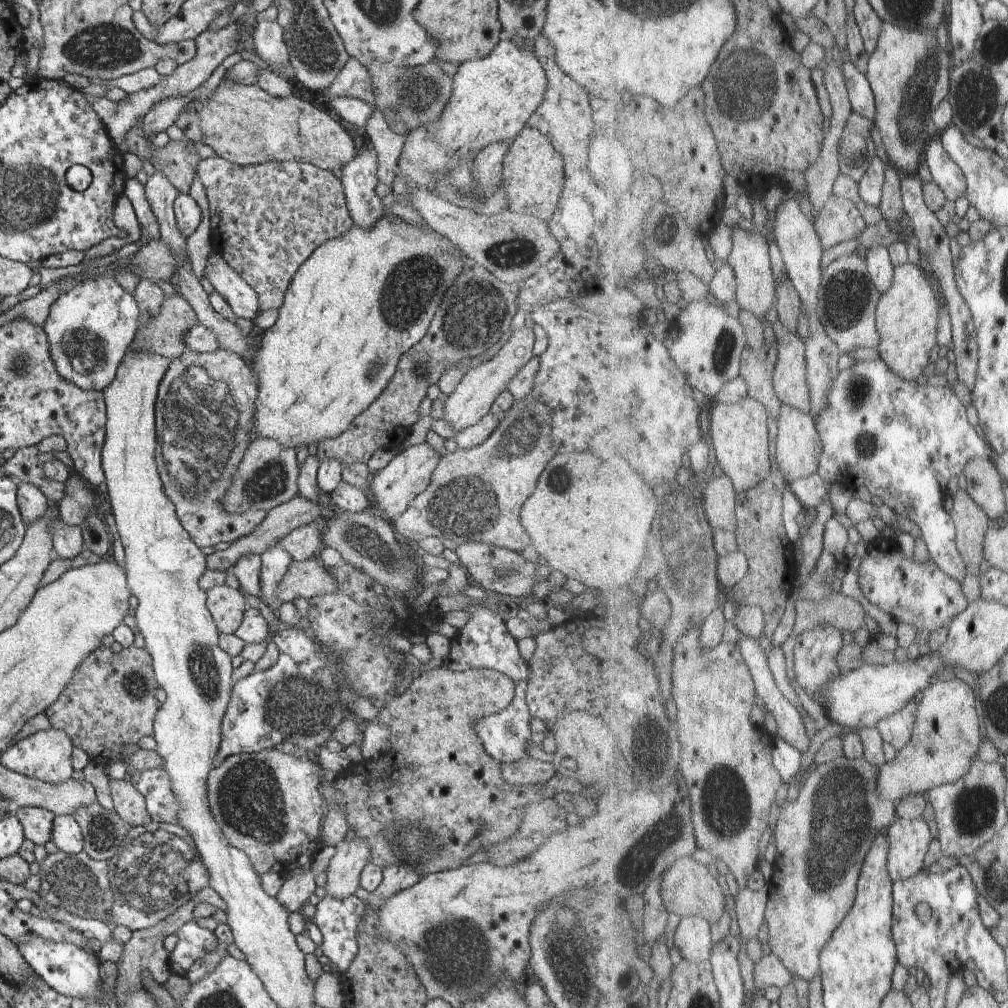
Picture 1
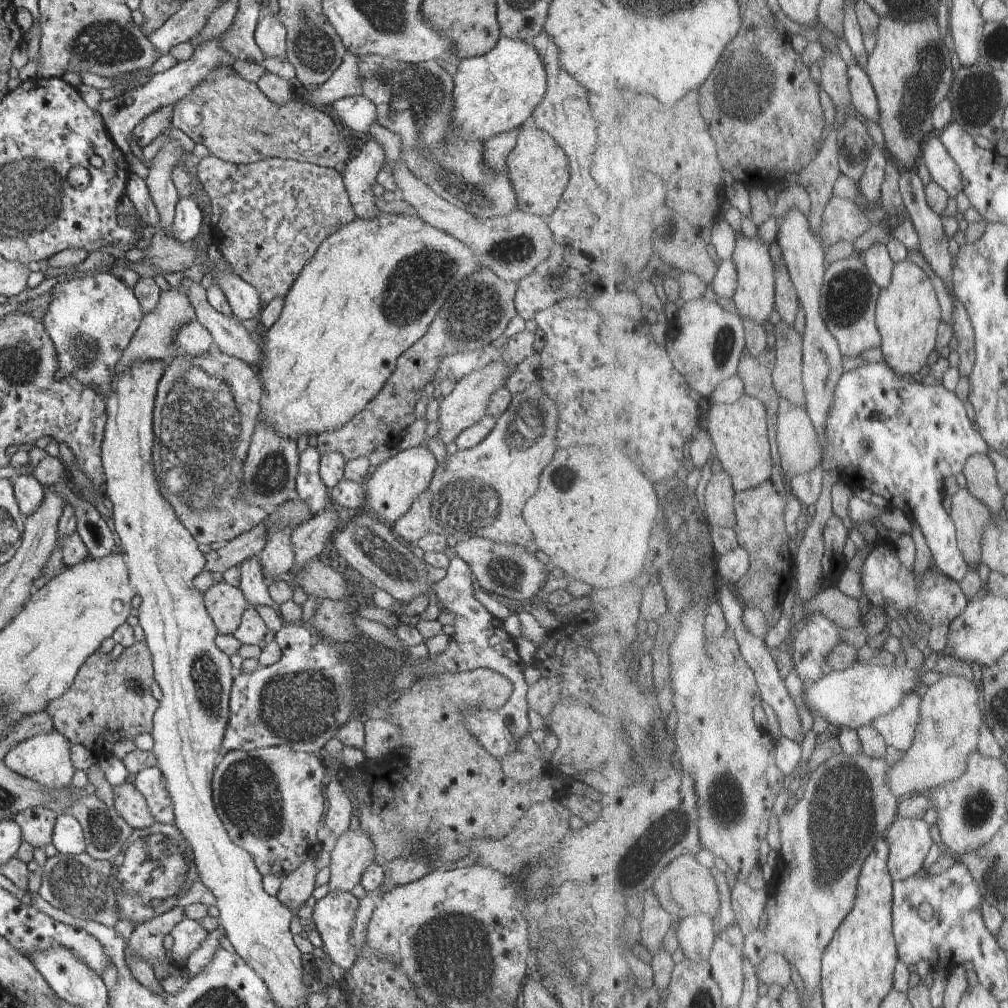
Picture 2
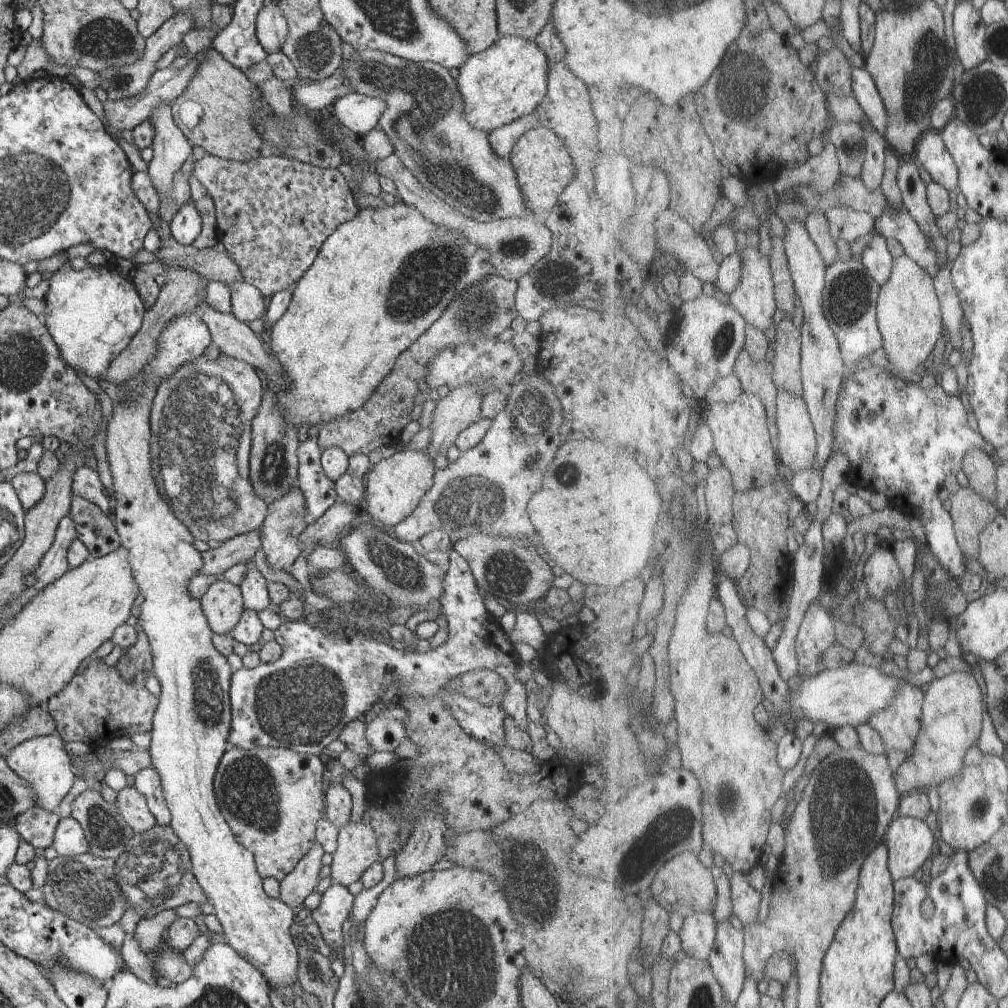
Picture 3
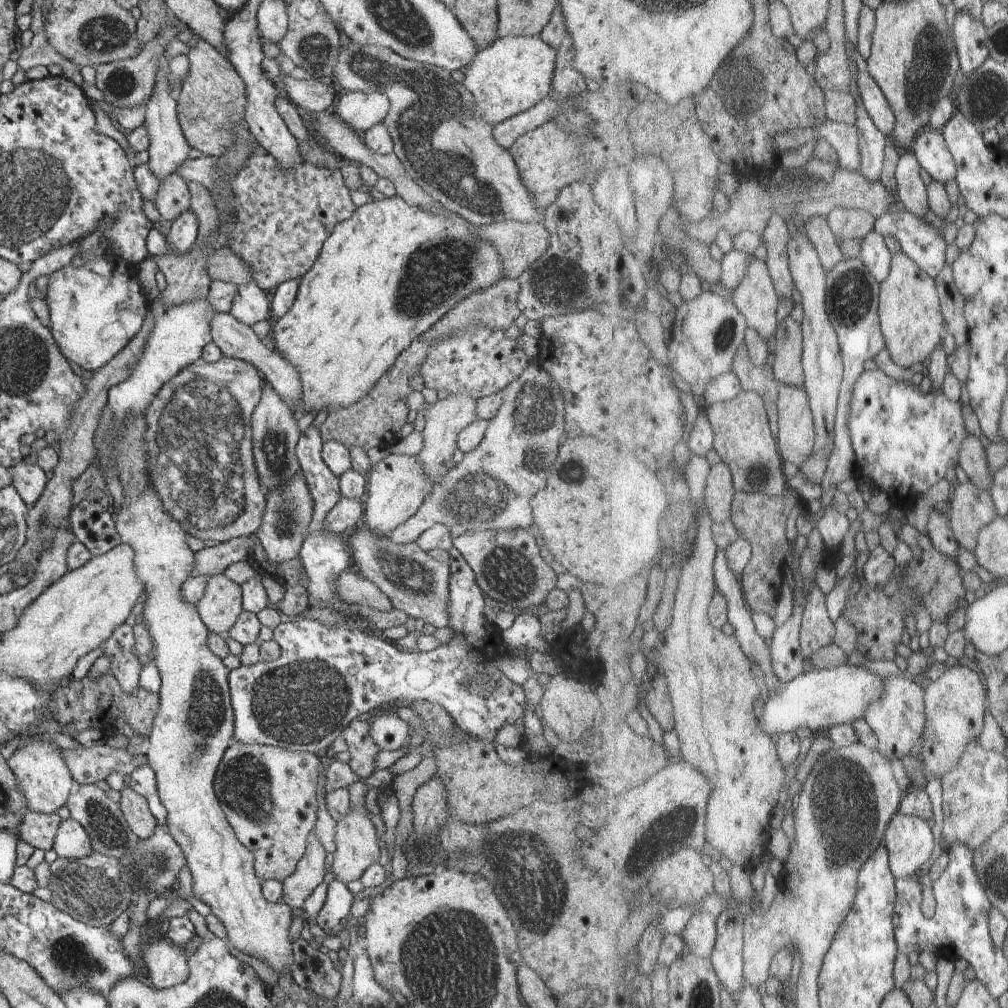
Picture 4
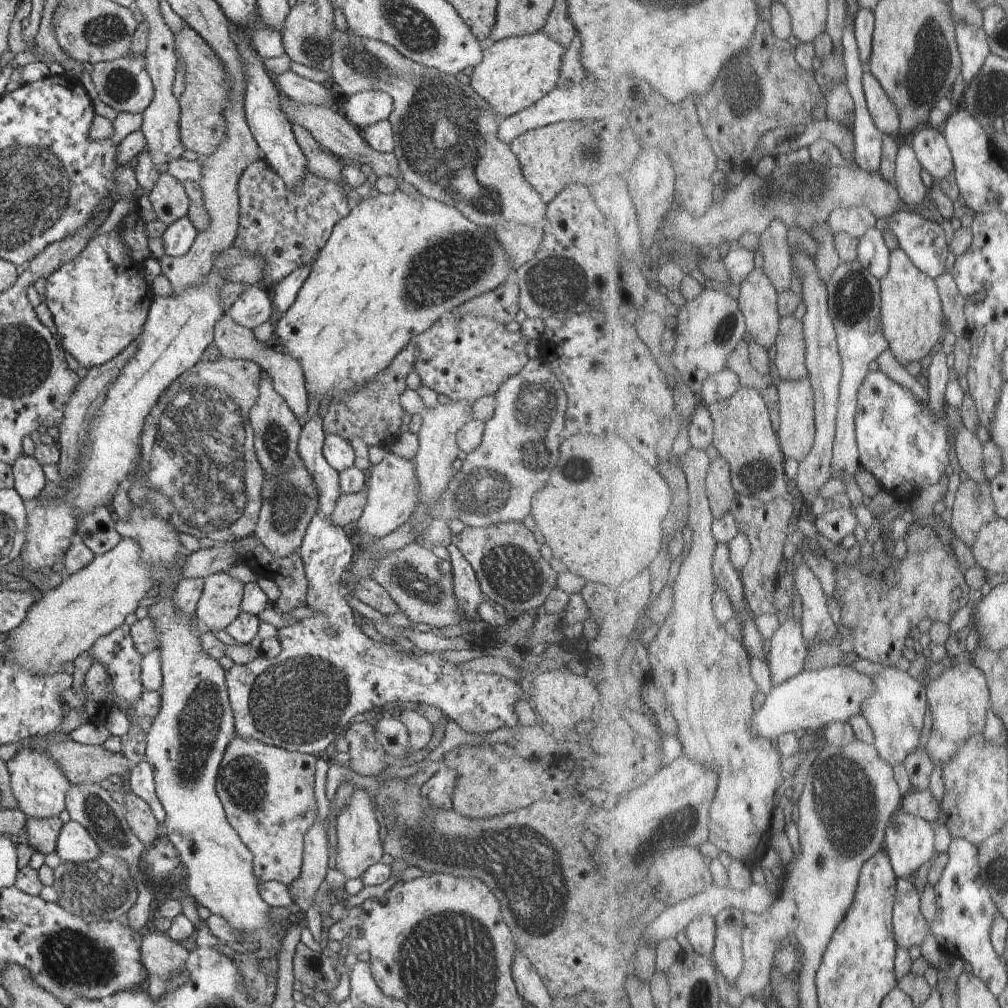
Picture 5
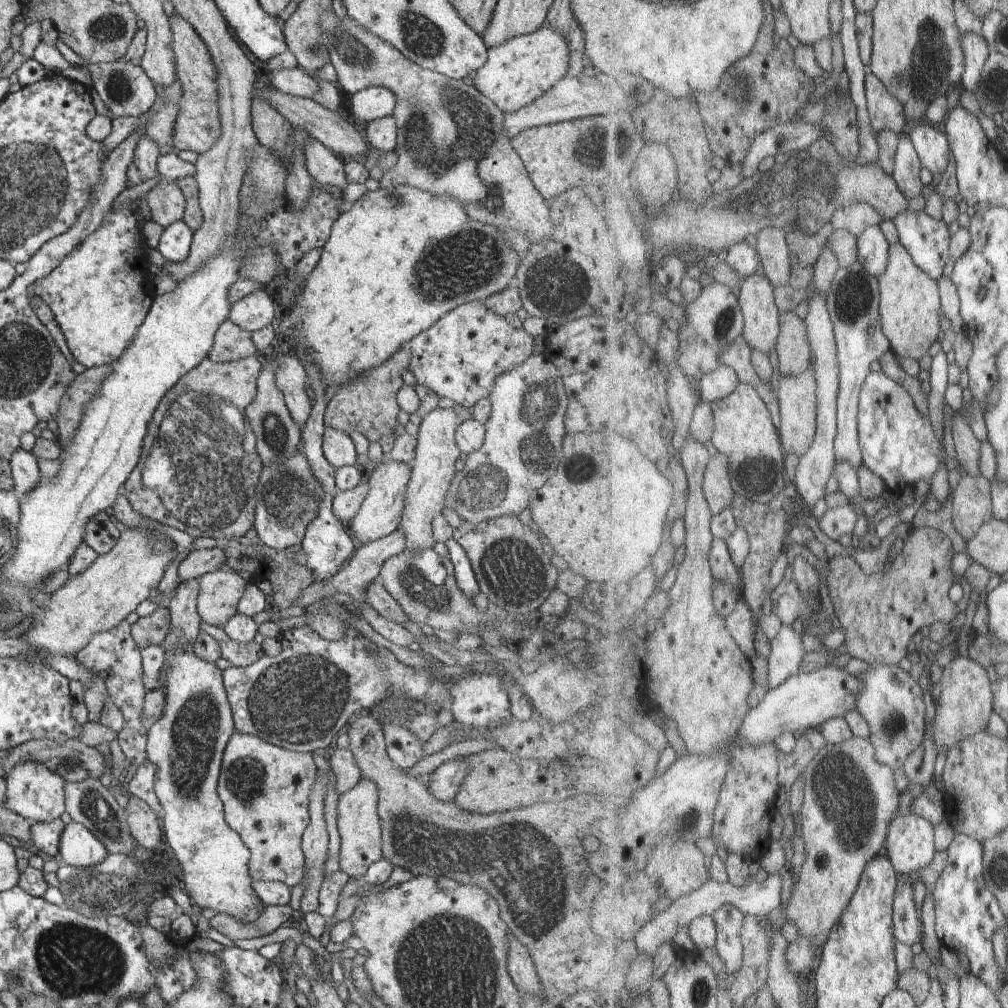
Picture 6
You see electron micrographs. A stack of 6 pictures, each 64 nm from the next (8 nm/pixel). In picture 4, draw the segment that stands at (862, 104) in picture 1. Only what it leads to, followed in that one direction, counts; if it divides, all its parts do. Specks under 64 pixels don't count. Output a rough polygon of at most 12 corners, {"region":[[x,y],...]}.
{"region":[[861,72],[866,108],[892,137],[898,116],[880,82]]}

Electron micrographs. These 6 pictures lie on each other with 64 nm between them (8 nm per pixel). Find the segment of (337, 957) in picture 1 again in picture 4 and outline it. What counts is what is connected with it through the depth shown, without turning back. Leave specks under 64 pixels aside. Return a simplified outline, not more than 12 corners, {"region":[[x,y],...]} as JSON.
{"region":[[337,879],[315,922],[327,935],[349,919],[353,895]]}

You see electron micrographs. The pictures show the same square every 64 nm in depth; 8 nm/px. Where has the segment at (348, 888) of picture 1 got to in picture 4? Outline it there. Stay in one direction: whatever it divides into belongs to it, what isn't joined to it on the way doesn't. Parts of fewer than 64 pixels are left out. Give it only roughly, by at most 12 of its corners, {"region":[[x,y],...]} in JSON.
{"region":[[365,806],[337,822],[332,871],[361,879],[382,843]]}

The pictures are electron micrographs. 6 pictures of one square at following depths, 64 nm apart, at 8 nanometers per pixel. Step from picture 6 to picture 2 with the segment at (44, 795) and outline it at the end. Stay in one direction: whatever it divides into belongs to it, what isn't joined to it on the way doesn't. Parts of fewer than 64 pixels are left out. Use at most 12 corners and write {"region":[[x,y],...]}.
{"region":[[53,729],[20,742],[9,770],[60,792],[76,772],[70,744]]}

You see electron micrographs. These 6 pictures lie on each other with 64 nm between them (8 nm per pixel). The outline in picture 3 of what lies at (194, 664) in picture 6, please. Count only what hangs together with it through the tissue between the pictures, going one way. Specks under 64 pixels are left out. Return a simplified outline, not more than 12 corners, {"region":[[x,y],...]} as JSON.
{"region":[[157,384],[106,428],[116,524],[160,682],[148,750],[226,944],[298,986],[296,911],[263,890],[214,778],[231,668],[152,475]]}

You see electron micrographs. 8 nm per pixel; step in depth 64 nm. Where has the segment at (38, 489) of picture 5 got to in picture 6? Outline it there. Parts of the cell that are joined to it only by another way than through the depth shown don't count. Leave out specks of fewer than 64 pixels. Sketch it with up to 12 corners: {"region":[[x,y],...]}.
{"region":[[22,448],[9,463],[14,489],[27,495],[42,477],[33,453]]}

